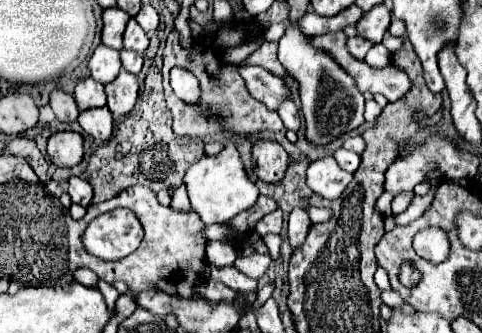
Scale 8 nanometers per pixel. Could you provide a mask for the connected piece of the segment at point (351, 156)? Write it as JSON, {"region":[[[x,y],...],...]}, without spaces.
{"region":[[[338,148],[332,156],[338,162],[338,166],[342,170],[346,170],[346,172],[354,172],[358,168],[358,164],[360,164],[360,156],[350,152],[350,150],[346,150],[346,148]]]}

